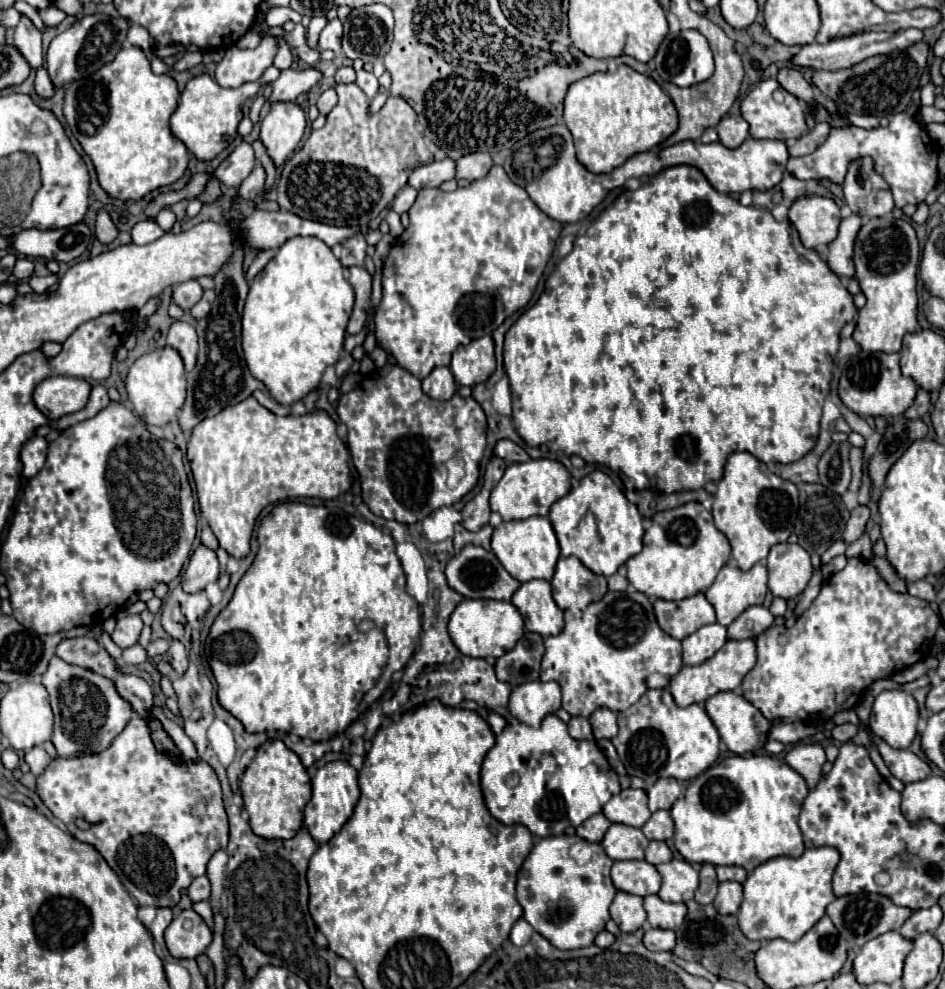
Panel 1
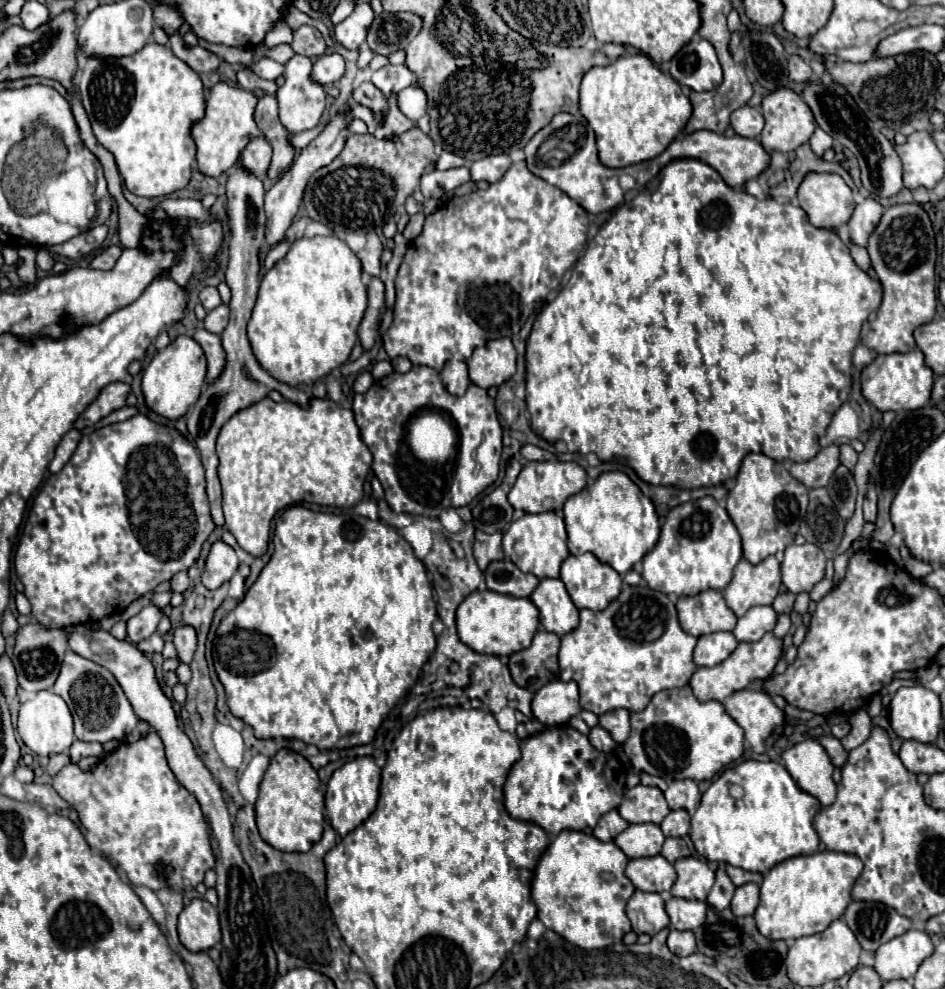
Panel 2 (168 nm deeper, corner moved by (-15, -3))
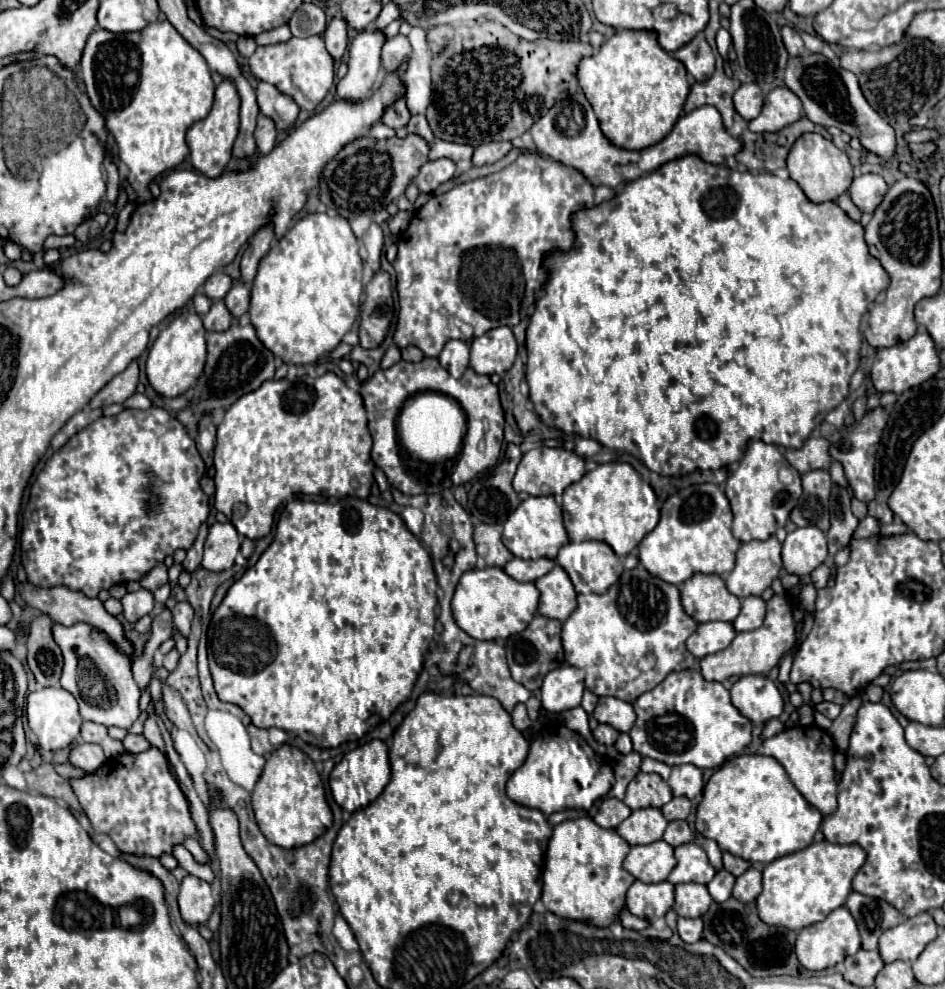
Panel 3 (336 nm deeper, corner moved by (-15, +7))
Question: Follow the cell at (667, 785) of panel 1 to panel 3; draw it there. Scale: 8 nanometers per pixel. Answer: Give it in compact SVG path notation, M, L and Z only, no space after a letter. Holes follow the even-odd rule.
M676 765L672 767L668 785L674 797L688 797L694 801L696 797L702 795L702 787L704 787L702 771L694 765Z

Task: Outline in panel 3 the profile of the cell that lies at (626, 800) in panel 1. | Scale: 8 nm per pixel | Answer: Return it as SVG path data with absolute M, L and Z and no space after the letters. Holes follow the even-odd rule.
M638 773L626 789L624 803L630 809L642 809L642 807L664 807L670 799L672 791L660 775Z

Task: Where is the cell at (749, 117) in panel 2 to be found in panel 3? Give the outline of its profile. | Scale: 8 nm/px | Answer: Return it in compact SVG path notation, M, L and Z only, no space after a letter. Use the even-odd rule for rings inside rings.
M746 83L734 93L734 107L742 115L742 119L752 121L762 113L764 97L756 83Z

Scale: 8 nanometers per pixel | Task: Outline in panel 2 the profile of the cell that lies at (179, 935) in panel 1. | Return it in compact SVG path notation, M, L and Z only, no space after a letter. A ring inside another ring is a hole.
M192 899L178 917L178 935L186 949L208 951L220 941L218 911L206 899Z

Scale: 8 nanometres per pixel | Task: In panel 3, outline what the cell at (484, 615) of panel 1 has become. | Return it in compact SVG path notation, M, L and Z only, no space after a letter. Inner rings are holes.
M500 567L472 569L460 577L452 599L452 613L456 623L478 641L508 639L522 633L538 609L538 589L534 583L520 583L508 577Z

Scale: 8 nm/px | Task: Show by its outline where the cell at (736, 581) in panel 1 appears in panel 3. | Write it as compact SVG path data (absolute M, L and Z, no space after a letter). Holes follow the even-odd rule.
M776 537L740 545L736 553L736 567L726 577L728 591L740 599L762 595L782 569L780 549L782 545Z

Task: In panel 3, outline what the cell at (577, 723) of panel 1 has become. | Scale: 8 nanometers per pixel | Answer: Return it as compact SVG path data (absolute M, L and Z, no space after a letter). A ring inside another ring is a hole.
M598 725L592 733L594 733L596 741L602 743L602 745L614 745L614 741L618 737L618 731L614 727L610 727L610 725Z

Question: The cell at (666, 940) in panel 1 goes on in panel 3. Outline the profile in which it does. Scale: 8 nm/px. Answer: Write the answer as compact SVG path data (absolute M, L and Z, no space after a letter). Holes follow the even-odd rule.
M678 917L678 935L686 943L696 943L702 937L702 919Z

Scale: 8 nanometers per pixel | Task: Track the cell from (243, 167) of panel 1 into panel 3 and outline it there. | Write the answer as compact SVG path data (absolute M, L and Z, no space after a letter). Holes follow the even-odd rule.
M258 115L258 127L254 131L254 137L256 137L256 147L258 147L258 153L260 155L268 155L274 145L276 145L276 137L278 137L278 131L274 127L274 121L264 117L264 115Z

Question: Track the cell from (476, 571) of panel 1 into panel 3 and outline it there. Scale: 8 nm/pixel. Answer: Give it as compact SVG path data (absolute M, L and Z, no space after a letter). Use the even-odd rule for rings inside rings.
M514 557L512 561L508 561L508 565L504 565L502 569L516 581L536 581L540 579L542 575L546 575L552 567L556 565L556 561L552 559L536 559L536 561L524 561L524 559L518 559Z

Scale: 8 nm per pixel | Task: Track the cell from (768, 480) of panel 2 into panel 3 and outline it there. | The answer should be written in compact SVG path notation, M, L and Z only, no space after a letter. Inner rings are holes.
M750 441L744 457L740 459L738 469L726 481L726 497L732 505L734 523L732 533L738 541L766 541L776 533L778 527L784 527L790 519L790 511L798 503L802 495L800 473L788 465L784 455L776 445L768 445L762 441ZM780 507L780 515L778 515Z

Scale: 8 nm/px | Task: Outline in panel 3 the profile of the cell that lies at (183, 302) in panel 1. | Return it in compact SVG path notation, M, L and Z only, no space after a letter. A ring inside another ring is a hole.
M214 273L212 277L208 277L208 281L204 283L204 295L210 297L212 301L222 301L226 297L226 293L232 287L232 279L224 273Z

